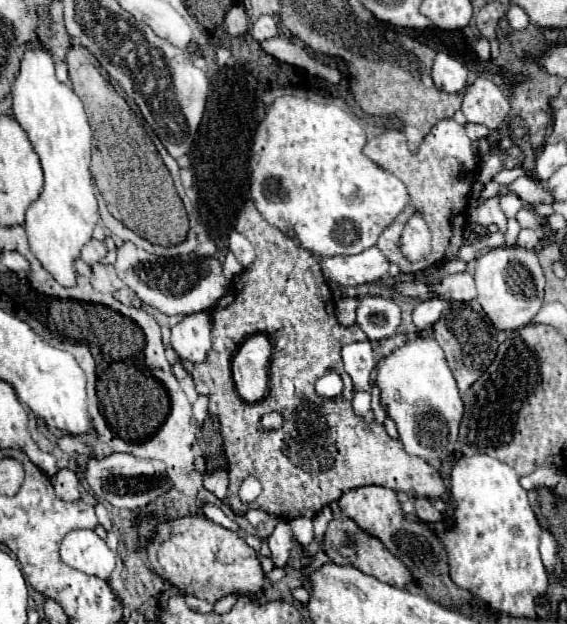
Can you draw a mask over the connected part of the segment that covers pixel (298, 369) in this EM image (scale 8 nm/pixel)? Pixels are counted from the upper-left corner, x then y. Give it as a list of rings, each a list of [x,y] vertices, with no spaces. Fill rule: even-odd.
[[[248,199],[244,209],[236,219],[236,231],[242,233],[256,249],[256,257],[252,265],[248,265],[240,277],[230,283],[228,293],[212,307],[212,349],[206,361],[194,365],[194,381],[196,391],[210,397],[208,411],[218,415],[222,425],[222,439],[224,439],[224,453],[228,459],[230,471],[230,485],[224,497],[224,503],[236,513],[246,515],[250,509],[262,509],[266,513],[278,515],[286,521],[296,517],[312,519],[324,505],[338,501],[350,489],[358,489],[364,485],[382,485],[392,491],[412,493],[416,497],[426,497],[430,501],[450,499],[450,489],[440,477],[440,473],[420,457],[408,455],[398,439],[392,439],[386,433],[384,425],[372,421],[366,425],[364,417],[358,417],[352,409],[352,395],[354,385],[350,375],[344,371],[342,365],[342,347],[356,341],[366,341],[366,333],[360,329],[358,323],[344,327],[338,323],[334,313],[334,297],[332,289],[324,281],[320,271],[318,257],[300,249],[294,239],[286,239],[286,235],[270,225]],[[264,333],[270,337],[274,345],[272,361],[270,361],[270,379],[268,379],[268,395],[262,401],[248,403],[244,401],[234,387],[232,381],[232,357],[250,335]],[[326,371],[338,371],[344,379],[344,391],[336,401],[328,401],[316,395],[314,381],[322,377]],[[270,411],[280,411],[284,415],[282,429],[276,431],[260,431],[258,421],[262,415]],[[246,477],[256,477],[262,483],[262,493],[252,503],[242,503],[238,497],[238,489]]]

